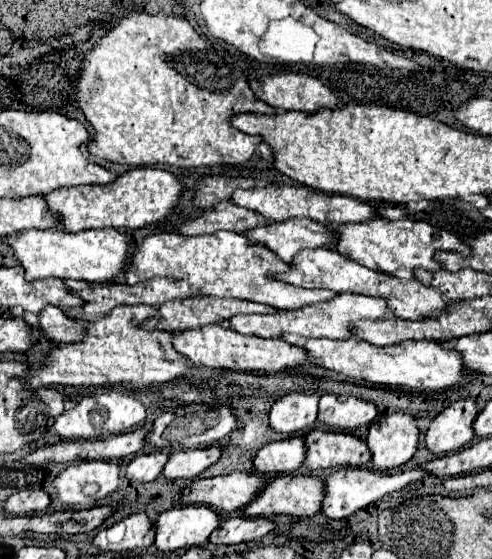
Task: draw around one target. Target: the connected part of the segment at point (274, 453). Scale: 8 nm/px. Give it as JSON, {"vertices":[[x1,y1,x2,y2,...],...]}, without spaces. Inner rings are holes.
{"vertices":[[293,436,281,442,265,444,255,460,253,466,259,474,275,476,275,474,291,474,303,466,305,460,305,438]]}

